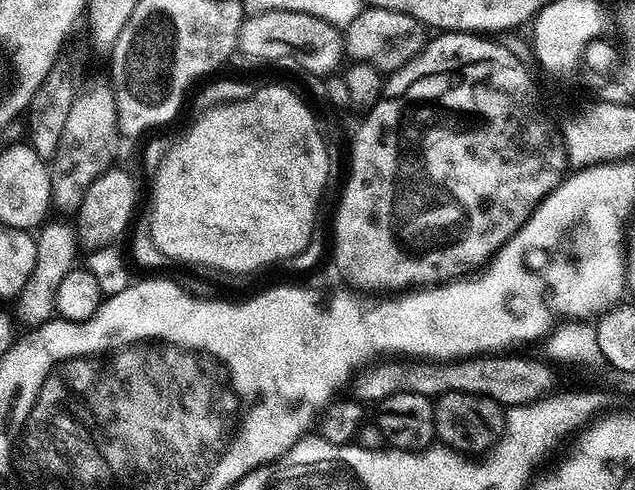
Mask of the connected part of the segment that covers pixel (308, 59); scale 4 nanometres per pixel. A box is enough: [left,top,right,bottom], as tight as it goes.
[238,10,346,77]

